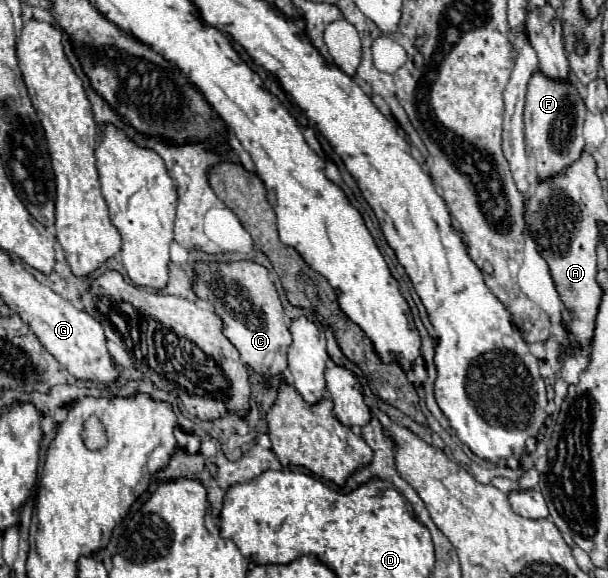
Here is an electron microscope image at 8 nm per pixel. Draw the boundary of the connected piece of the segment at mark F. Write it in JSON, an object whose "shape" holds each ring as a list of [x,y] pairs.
{"shape":[[[533,71],[527,85],[525,101],[525,143],[533,149],[537,161],[537,181],[559,175],[565,167],[579,159],[585,139],[583,139],[583,119],[587,107],[579,95],[575,81],[553,81],[541,71]]]}

